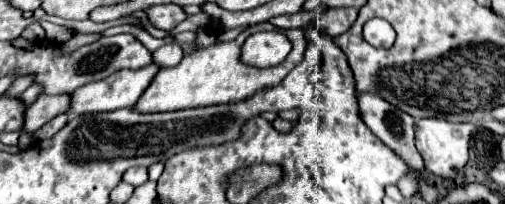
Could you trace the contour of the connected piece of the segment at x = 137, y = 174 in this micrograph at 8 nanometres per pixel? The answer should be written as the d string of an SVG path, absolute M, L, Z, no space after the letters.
M132 167L128 169L124 175L122 175L122 181L124 183L130 183L130 185L142 185L148 181L148 169L146 167Z

